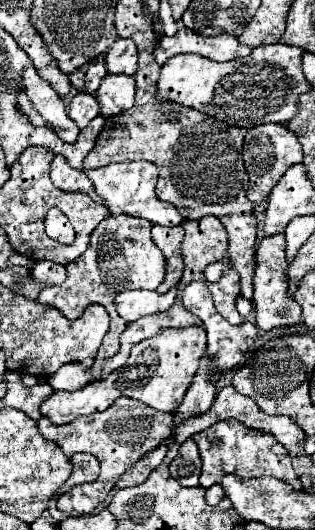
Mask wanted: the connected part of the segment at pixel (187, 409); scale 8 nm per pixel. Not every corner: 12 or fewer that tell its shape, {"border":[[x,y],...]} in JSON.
{"border":[[203,356],[181,408],[175,412],[173,434],[181,422],[211,408],[217,384],[209,380]]}

